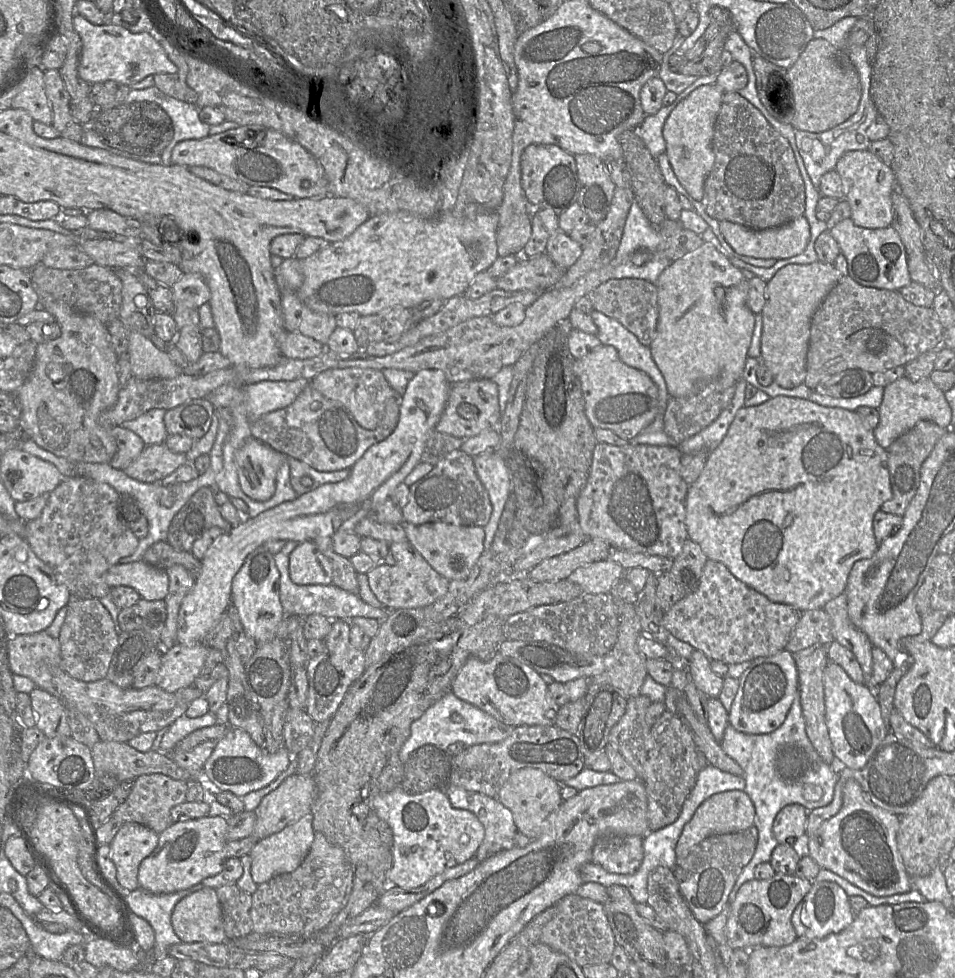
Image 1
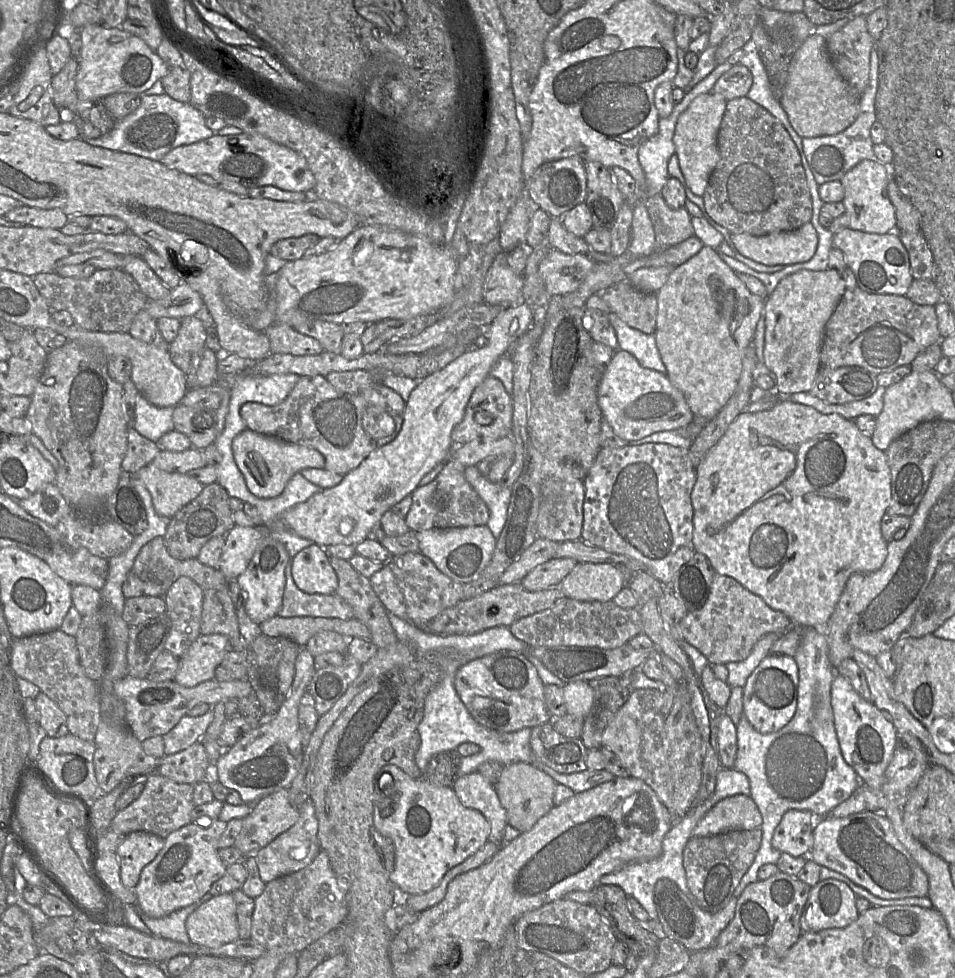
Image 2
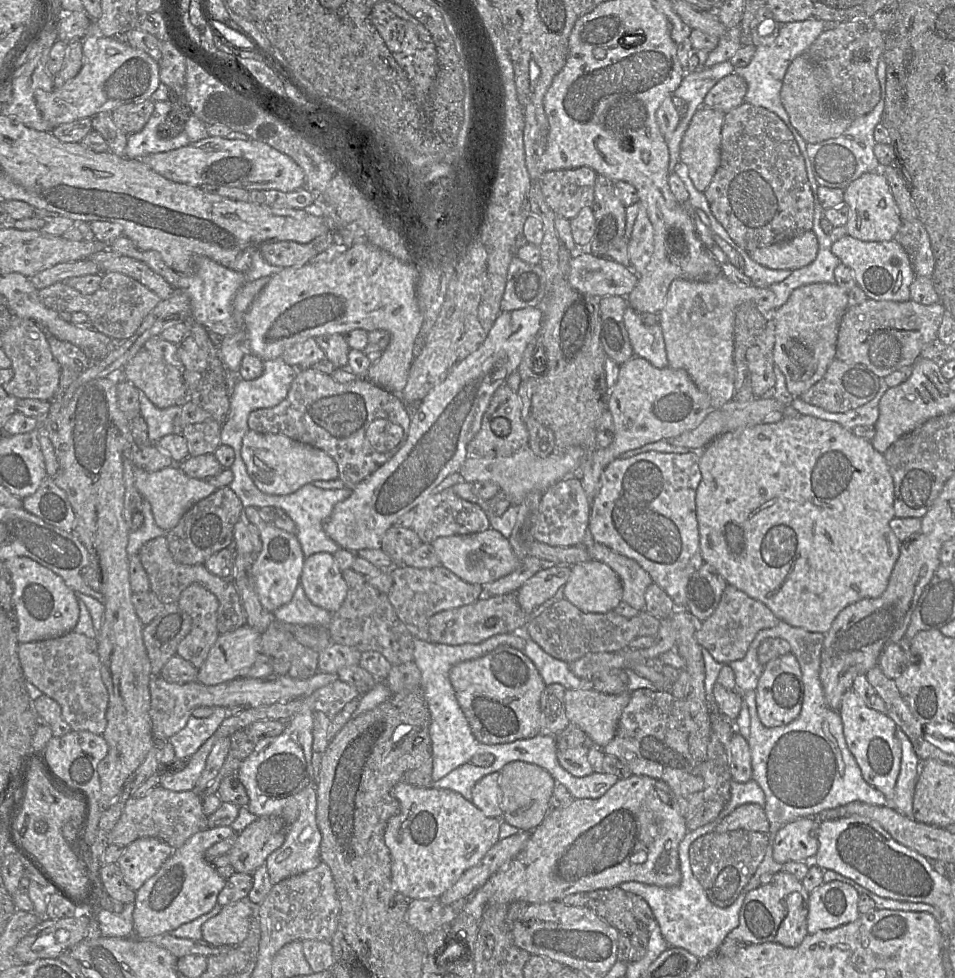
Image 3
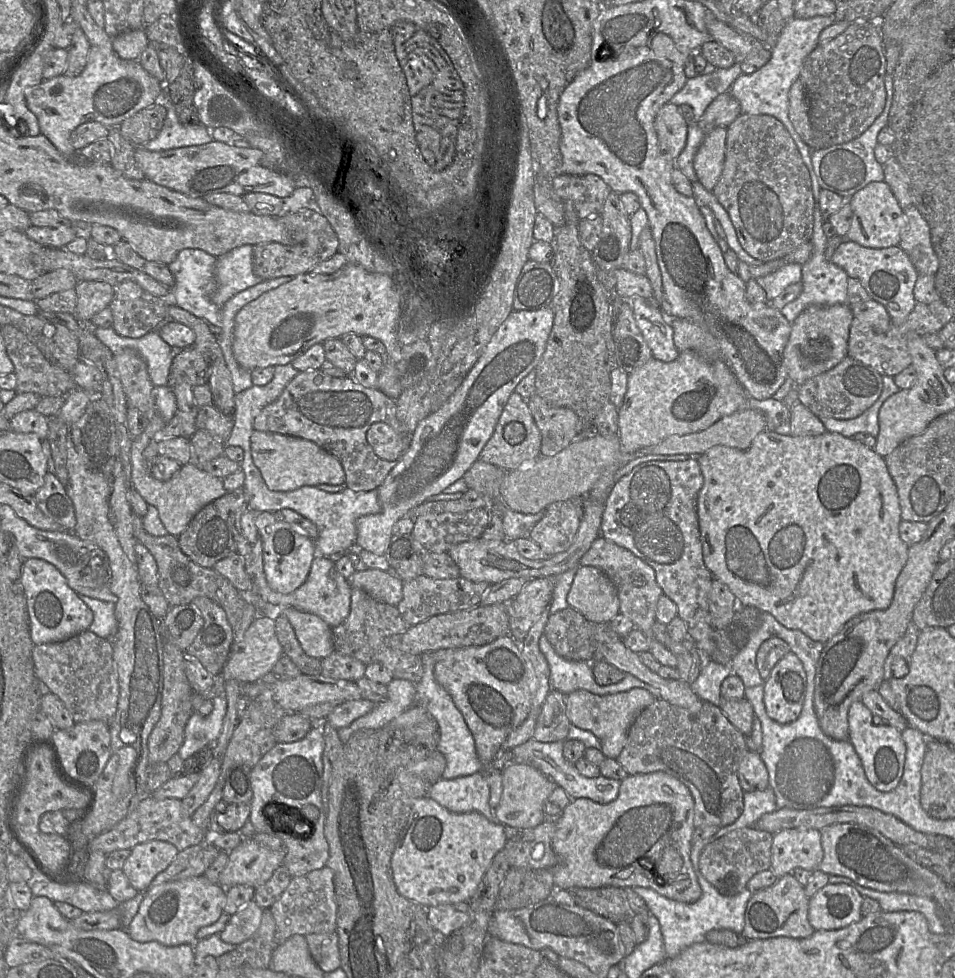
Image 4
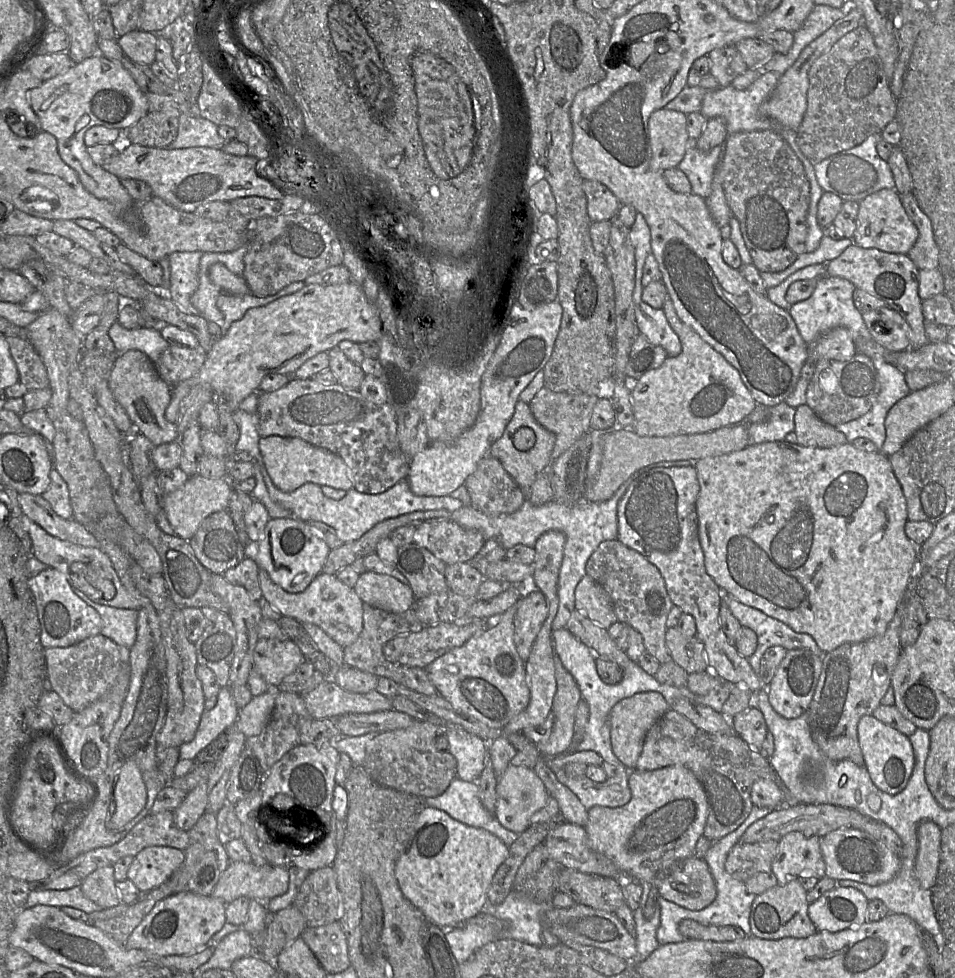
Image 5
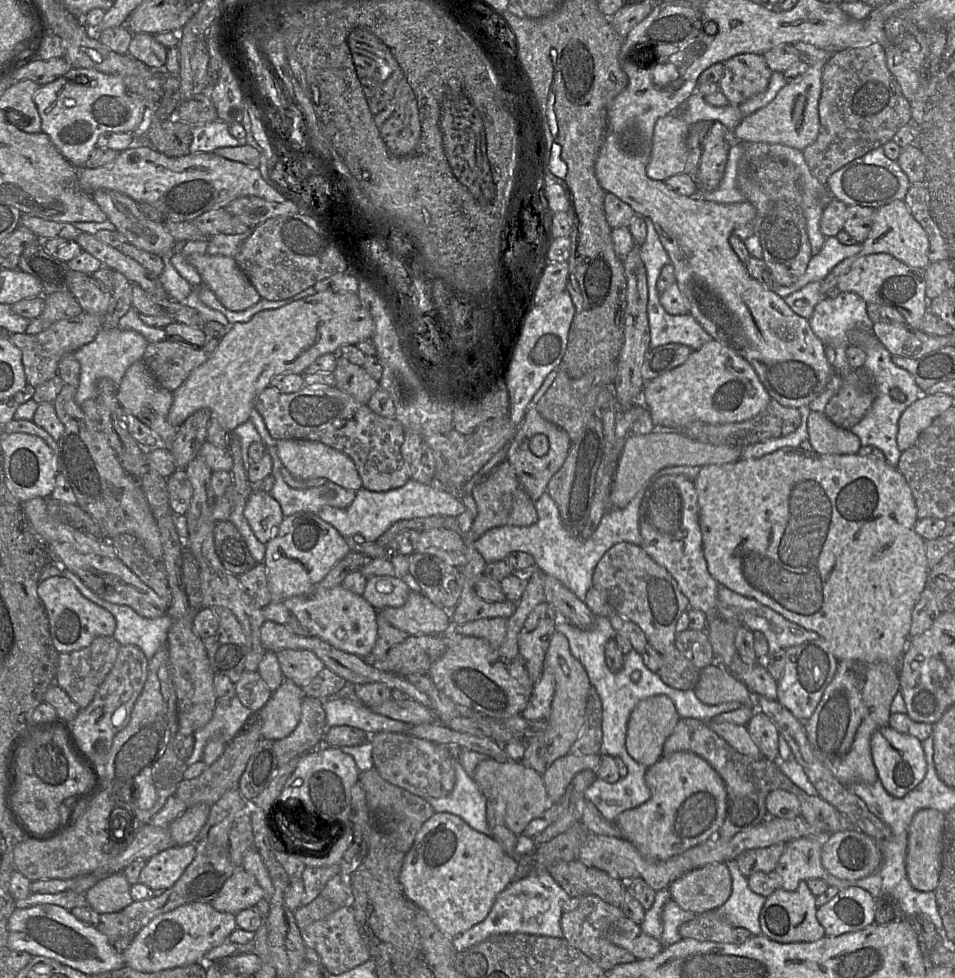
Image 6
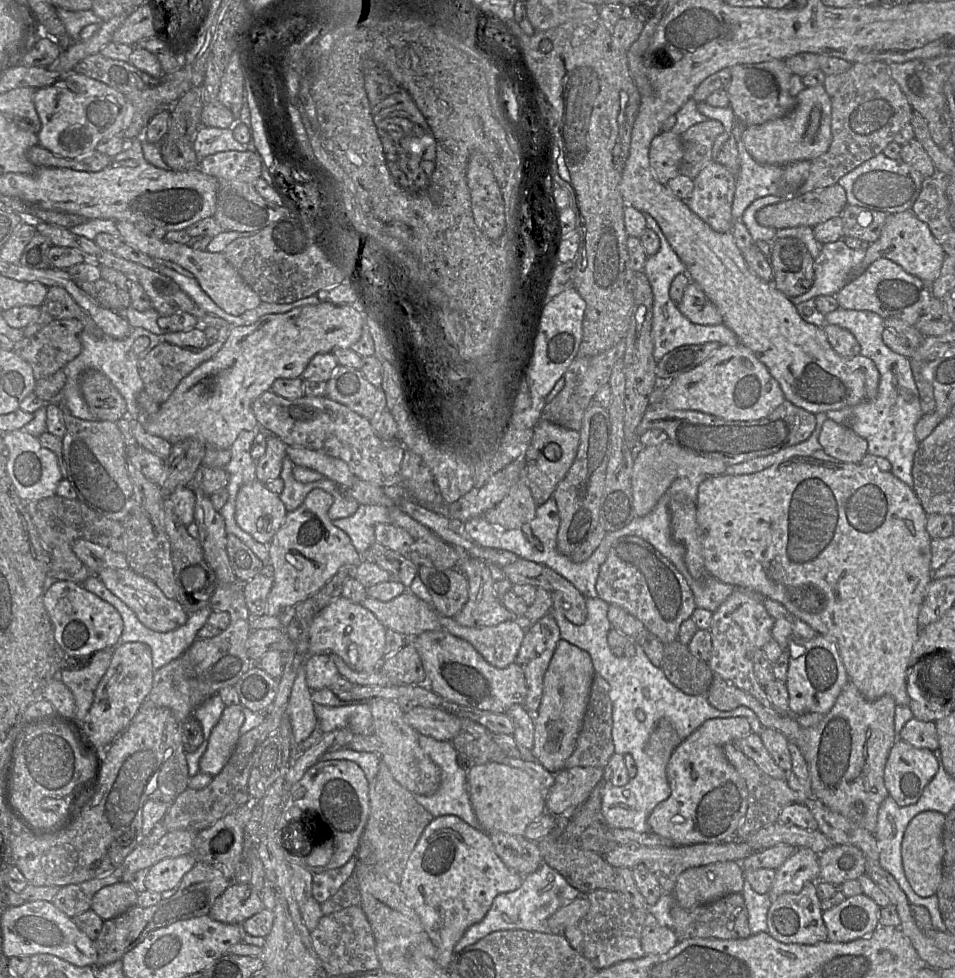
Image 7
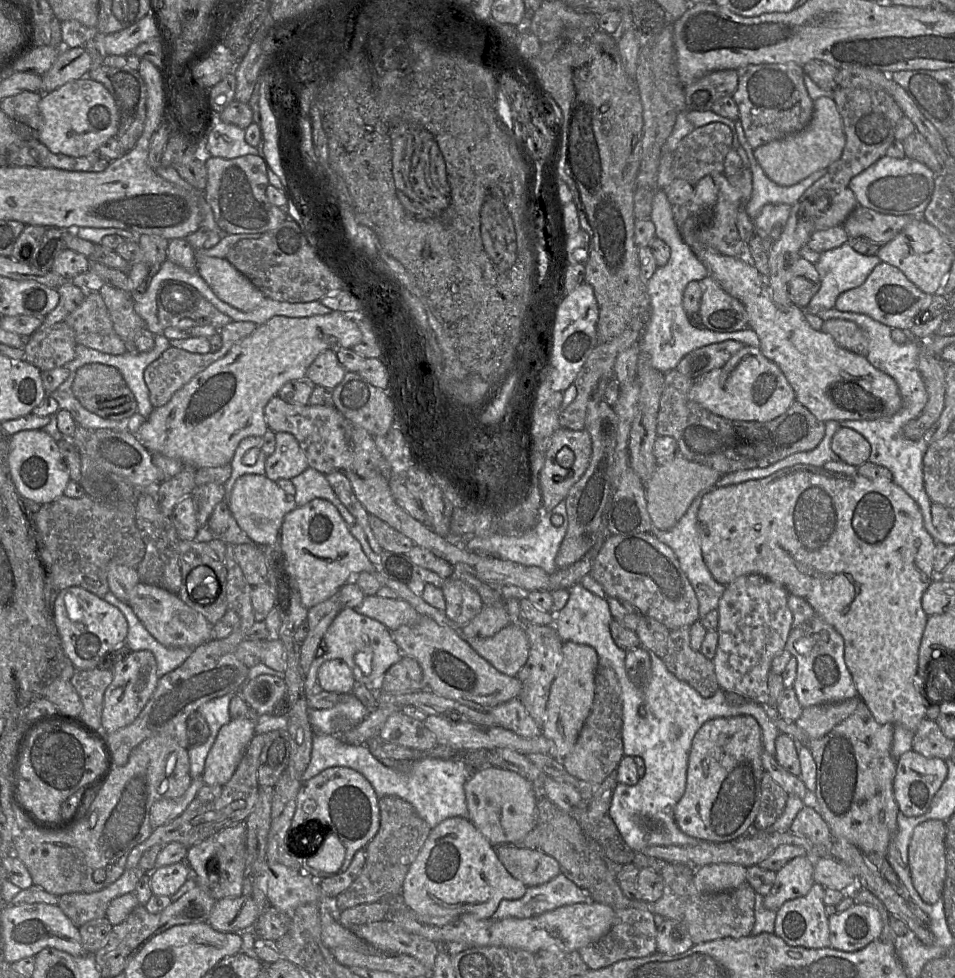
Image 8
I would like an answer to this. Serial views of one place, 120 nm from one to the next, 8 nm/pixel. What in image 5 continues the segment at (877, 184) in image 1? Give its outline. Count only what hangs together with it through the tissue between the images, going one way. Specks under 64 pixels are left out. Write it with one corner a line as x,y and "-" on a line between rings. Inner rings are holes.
881,189
859,202
856,230
852,237
855,245
861,248
907,254
918,238
918,229
907,216
895,189

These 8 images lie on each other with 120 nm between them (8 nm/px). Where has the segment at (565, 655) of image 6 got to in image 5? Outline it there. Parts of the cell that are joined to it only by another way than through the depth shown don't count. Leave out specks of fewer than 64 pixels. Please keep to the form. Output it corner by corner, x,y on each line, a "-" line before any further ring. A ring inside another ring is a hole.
553,649
553,660
555,665
556,693
553,700
554,726
550,737
544,742
537,744
537,752
523,753
518,751
511,760
512,766
524,766
533,769
540,757
549,759
562,755
571,749
571,742
574,736
575,713
579,702
581,701
581,692
578,684
571,673
563,666
559,657

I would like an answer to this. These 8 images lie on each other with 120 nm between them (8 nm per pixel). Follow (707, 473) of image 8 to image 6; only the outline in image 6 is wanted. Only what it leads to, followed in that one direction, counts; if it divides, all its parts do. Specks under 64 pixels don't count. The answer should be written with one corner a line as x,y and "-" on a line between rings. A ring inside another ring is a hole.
655,429
644,435
631,433
624,441
612,481
611,505
615,508
623,508
628,505
636,494
663,468
727,464
739,460
741,454
741,450
734,447
703,443
666,430

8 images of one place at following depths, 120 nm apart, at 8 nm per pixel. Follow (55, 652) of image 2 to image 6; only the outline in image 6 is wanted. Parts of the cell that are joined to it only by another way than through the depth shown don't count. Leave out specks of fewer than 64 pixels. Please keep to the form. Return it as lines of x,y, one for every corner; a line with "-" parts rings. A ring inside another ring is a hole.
112,636
97,637
88,647
81,650
60,653
55,676
55,684
62,688
76,703
79,709
85,709
93,700
100,684
111,670
120,644

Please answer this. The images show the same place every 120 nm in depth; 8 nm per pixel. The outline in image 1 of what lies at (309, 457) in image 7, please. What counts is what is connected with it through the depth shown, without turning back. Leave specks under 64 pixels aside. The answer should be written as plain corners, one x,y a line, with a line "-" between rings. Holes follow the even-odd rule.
254,437
248,439
235,453
242,491
255,501
269,500
276,490
277,472
287,457

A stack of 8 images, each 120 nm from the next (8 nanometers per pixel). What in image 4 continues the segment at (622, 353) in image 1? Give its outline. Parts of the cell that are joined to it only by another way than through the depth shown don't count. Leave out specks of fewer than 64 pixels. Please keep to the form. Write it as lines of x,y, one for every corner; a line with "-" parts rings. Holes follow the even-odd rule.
633,296
629,299
635,322
649,346
652,357
662,362
672,362
678,355
672,327
663,318
662,311
648,300

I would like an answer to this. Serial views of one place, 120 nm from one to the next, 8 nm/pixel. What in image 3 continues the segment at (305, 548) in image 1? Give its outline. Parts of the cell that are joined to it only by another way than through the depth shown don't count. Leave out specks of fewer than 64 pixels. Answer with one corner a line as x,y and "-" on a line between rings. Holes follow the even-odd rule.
327,552
305,558
300,584
314,605
331,614
339,610
348,590
333,555

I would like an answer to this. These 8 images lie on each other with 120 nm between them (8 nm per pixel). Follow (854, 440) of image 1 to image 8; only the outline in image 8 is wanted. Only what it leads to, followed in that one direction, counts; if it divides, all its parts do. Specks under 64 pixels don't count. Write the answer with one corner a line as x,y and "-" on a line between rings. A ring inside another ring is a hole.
795,464
762,479
712,488
701,498
696,529
704,562
716,582
727,586
742,576
762,575
783,586
790,595
806,600
816,615
835,628
844,639
844,659
857,688
858,697
865,703
878,723
902,725
914,732
921,721
926,719
926,711
931,707
932,701
926,684
923,684
923,679
917,674
919,648
928,620
921,600
923,593
935,578
933,562
937,543
924,527
919,506
900,486
892,480
871,480
859,474
846,476
829,472
824,467

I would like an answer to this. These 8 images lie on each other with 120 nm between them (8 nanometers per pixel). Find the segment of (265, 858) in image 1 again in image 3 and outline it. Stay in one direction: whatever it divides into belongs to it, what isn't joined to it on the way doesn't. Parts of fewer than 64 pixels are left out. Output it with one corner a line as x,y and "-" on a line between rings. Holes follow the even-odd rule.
309,785
296,797
296,800
299,805
298,819
288,828
282,846
272,852
265,861
273,884
314,869
322,862
320,857
322,835
316,820
317,793
315,785

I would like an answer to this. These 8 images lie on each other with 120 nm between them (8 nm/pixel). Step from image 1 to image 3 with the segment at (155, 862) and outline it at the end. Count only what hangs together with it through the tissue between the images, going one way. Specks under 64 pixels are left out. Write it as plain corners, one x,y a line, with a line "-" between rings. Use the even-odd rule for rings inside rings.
230,826
205,829
194,834
183,846
173,851
159,871
136,891
135,910
133,912
135,938
148,938
159,934
170,934
181,925
197,919
215,907
218,895
226,884
226,879
216,872
211,863
205,860
204,855
209,847
227,839
233,833
234,830

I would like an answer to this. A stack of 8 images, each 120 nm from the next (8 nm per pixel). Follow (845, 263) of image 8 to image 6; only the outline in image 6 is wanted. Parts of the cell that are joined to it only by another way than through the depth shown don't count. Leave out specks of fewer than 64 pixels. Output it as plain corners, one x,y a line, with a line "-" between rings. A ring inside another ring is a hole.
827,237
820,252
811,257
803,276
790,286
774,284
773,290
783,299
811,282
821,282
843,260
858,254
861,244
843,245
836,237

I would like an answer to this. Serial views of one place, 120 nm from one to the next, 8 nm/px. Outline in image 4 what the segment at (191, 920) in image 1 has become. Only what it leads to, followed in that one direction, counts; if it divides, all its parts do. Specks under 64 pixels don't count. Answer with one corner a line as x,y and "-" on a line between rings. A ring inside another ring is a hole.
253,899
237,913
231,915
225,928
219,933
220,938
229,944
238,945
258,930
264,909

